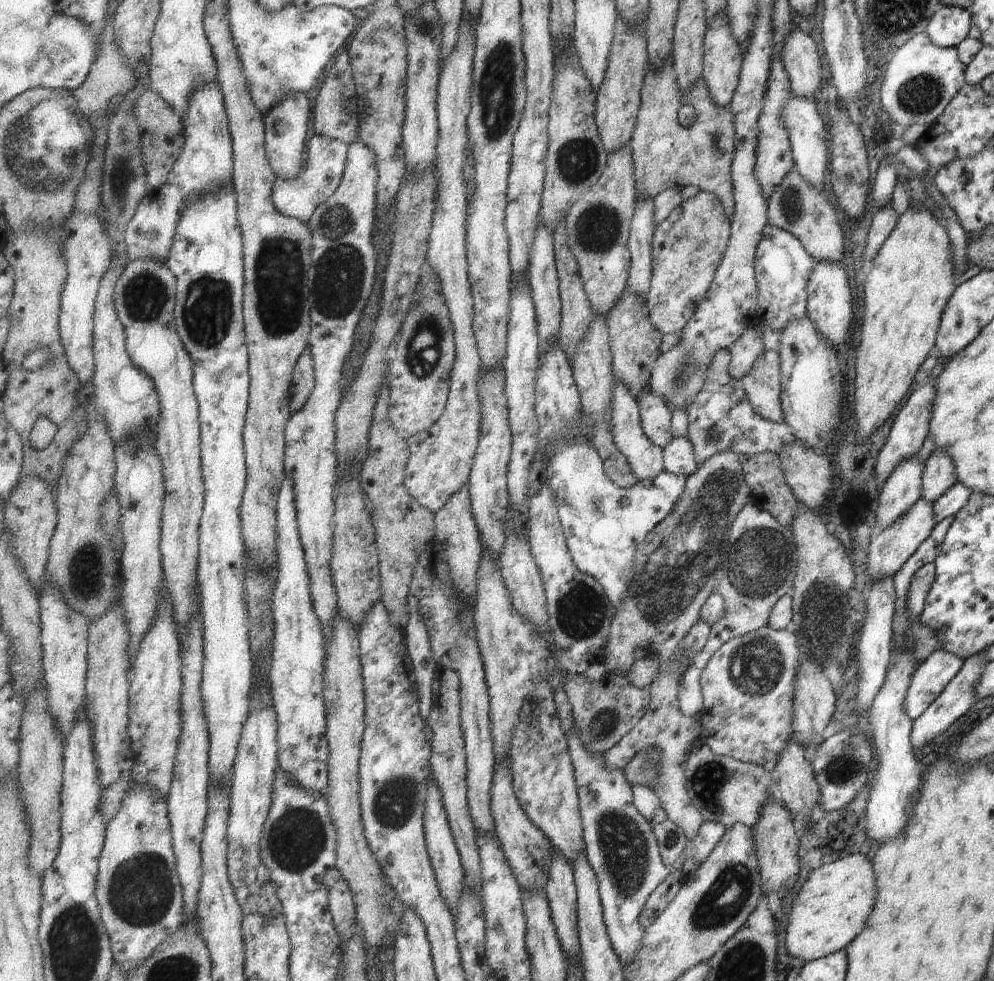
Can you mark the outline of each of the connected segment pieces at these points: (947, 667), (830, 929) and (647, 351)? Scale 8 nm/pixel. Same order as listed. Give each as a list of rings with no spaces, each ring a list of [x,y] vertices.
[[[935,650],[914,670],[903,702],[903,711],[909,721],[923,714],[963,664],[963,659]]]
[[[853,854],[809,872],[801,888],[792,891],[784,903],[787,914],[785,950],[804,963],[844,950],[864,928],[874,904],[872,864],[861,854]]]
[[[629,290],[622,295],[621,301],[608,314],[610,346],[614,355],[614,374],[618,380],[630,387],[631,393],[638,398],[649,386],[655,362],[662,356],[662,343],[665,334],[659,331],[650,320],[646,300]]]

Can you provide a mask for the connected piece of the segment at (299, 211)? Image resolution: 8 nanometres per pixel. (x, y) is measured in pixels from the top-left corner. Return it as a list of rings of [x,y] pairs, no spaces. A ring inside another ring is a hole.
[[[314,134],[306,147],[307,168],[295,179],[275,177],[273,203],[282,214],[308,224],[317,208],[337,193],[346,170],[350,146],[341,140]]]

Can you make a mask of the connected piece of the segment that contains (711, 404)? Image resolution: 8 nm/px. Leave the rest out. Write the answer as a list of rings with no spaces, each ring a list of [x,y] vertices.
[[[725,350],[714,354],[705,384],[687,408],[687,438],[692,443],[697,466],[715,454],[729,450],[745,457],[766,451],[778,454],[784,445],[794,440],[791,430],[783,422],[773,423],[754,414],[742,384],[729,374],[729,364],[730,356]]]

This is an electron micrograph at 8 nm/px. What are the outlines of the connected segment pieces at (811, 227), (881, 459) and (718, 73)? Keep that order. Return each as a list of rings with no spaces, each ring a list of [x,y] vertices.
[[[791,166],[786,176],[774,187],[766,200],[766,220],[769,225],[791,234],[815,261],[839,262],[843,258],[843,238],[838,226],[832,199],[824,191],[808,184]]]
[[[934,379],[924,384],[924,386],[917,387],[915,391],[909,394],[909,398],[905,400],[899,414],[895,416],[895,422],[887,434],[885,443],[876,457],[874,465],[875,482],[877,489],[881,488],[889,479],[891,472],[903,460],[909,459],[918,454],[924,439],[928,436],[928,419],[930,416],[931,400],[934,398]]]
[[[725,6],[725,12],[719,13],[718,17],[712,17],[710,21],[706,24],[706,33],[703,36],[703,54],[702,54],[702,80],[704,84],[706,85],[706,88],[708,89],[709,97],[711,98],[711,101],[713,101],[716,105],[725,107],[729,105],[730,99],[732,98],[734,91],[738,87],[738,78],[739,74],[741,73],[741,65],[742,65],[742,50],[741,46],[736,42],[736,39],[734,38],[733,34],[730,30],[730,24],[729,19],[726,18],[726,6]]]

